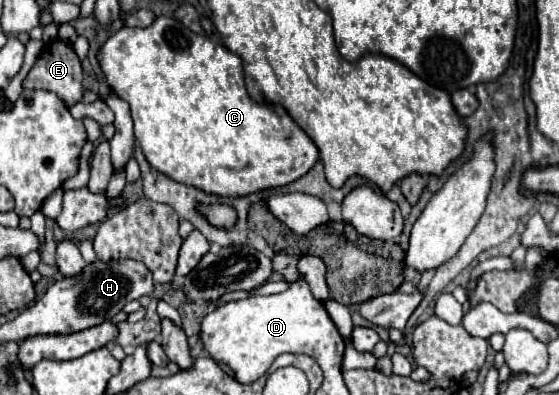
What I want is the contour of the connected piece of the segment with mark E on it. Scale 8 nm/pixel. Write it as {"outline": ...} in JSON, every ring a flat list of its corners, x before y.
{"outline":[[61,39,49,43,31,67,23,87,53,91,67,103,67,107,79,103,83,97,83,71,71,45]]}

